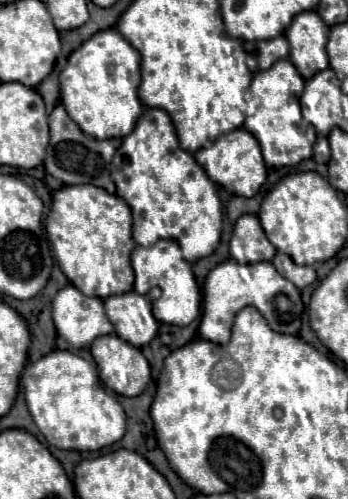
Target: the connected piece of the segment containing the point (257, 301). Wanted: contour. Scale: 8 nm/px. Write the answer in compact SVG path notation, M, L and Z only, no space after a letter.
M234 259L224 261L216 265L204 281L204 305L202 305L202 323L198 327L198 333L202 339L218 343L226 347L230 341L230 327L234 323L236 313L242 307L256 307L262 317L266 319L268 327L276 333L286 333L286 335L296 335L300 329L300 317L304 311L302 299L300 299L300 289L294 287L286 277L282 277L272 263L250 263L250 265L240 265Z

